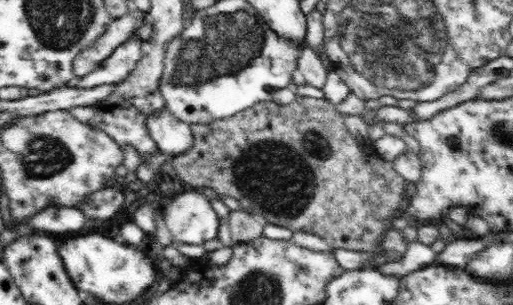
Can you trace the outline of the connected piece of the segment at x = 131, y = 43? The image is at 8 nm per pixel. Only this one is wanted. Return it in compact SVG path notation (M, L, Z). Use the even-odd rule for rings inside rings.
M133 33L124 43L121 43L113 54L100 62L95 70L88 75L71 79L67 86L93 88L100 84L123 84L130 72L136 67L142 57L143 40Z

